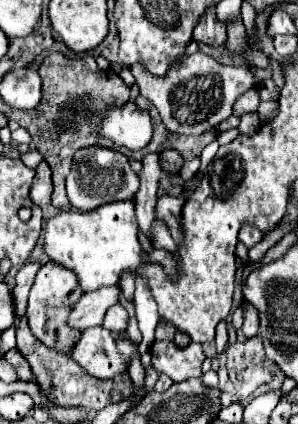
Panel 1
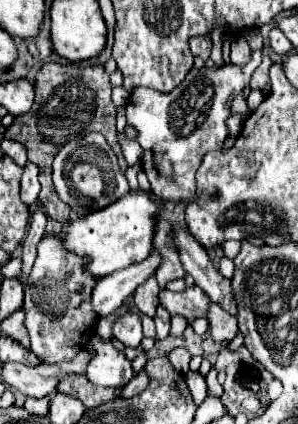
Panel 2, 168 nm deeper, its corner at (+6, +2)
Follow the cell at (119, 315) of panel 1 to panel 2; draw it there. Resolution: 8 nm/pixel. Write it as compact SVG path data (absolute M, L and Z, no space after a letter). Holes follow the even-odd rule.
M122 314L112 324L112 336L118 338L122 344L136 348L142 342L142 324L136 314Z

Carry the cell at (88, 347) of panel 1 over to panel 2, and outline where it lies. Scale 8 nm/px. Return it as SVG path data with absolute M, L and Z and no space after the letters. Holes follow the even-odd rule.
M92 336L88 340L88 344L92 346L94 354L86 366L86 378L96 384L96 386L126 386L130 382L130 378L134 376L130 360L124 356L124 352L118 352L110 340L102 340L100 336Z

